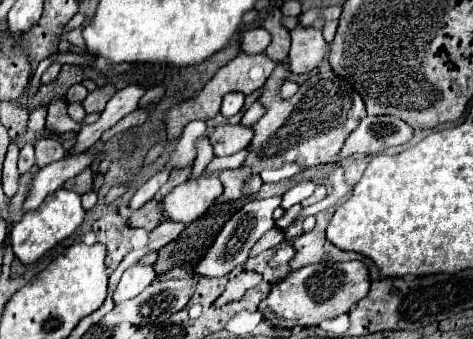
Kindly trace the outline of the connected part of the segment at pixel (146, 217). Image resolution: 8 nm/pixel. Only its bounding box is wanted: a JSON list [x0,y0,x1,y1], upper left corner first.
[130,199,166,231]

